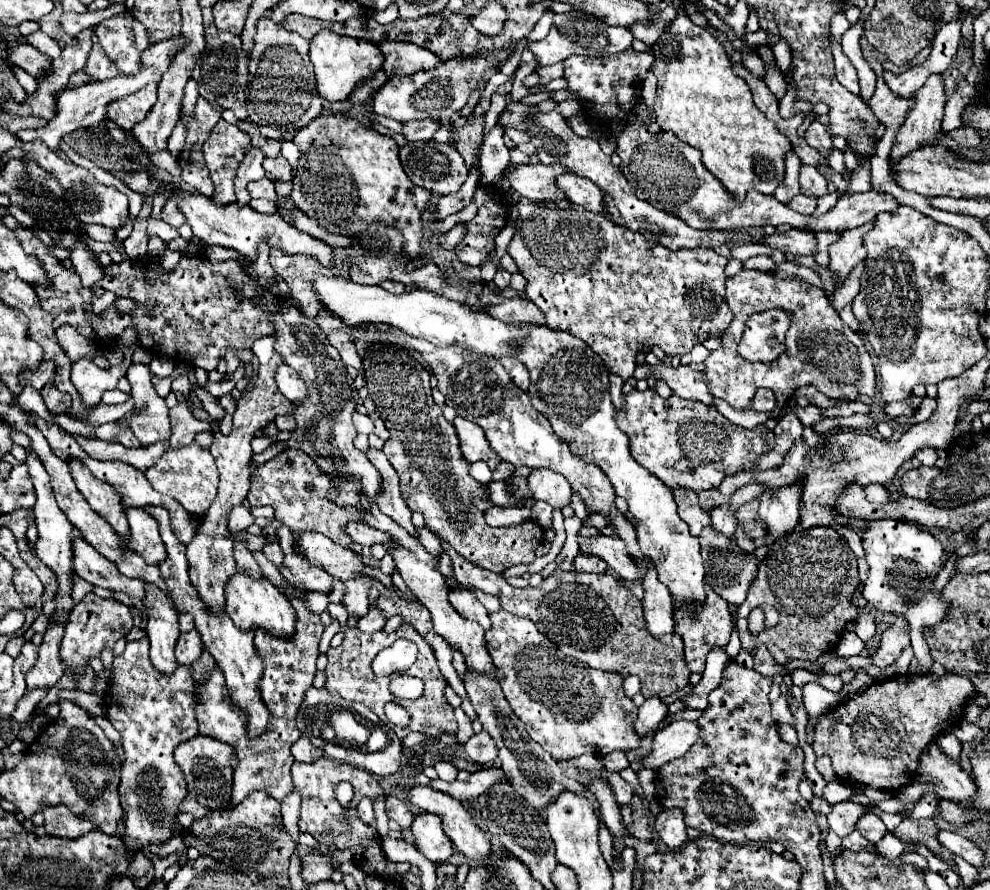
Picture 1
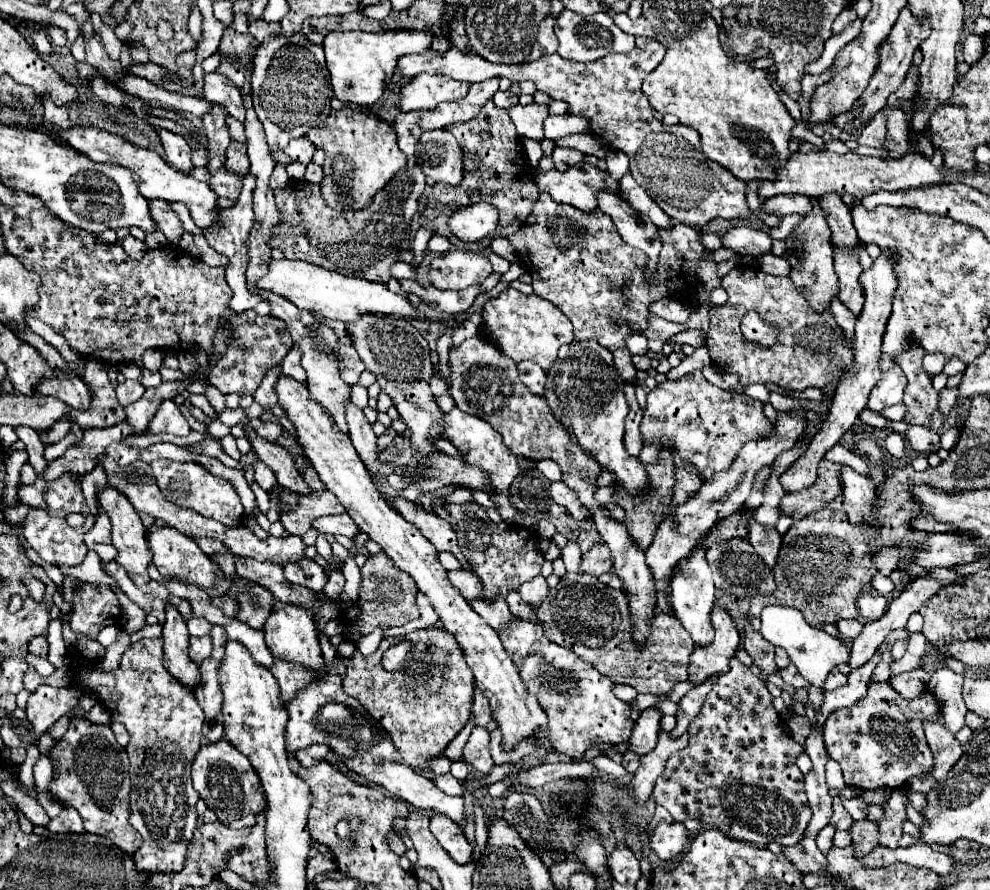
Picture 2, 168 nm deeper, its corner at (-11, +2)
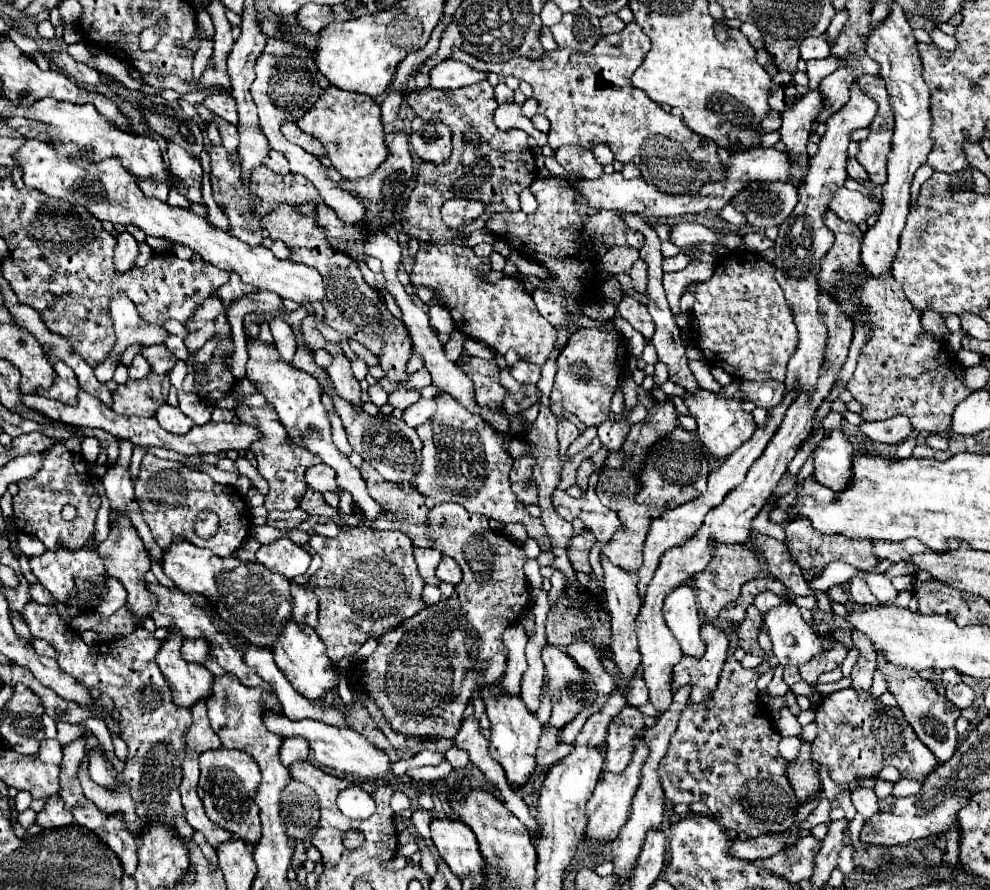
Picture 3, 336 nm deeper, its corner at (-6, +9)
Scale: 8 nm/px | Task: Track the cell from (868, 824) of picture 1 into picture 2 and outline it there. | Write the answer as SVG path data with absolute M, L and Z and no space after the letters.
M854 821L848 833L852 837L852 847L856 847L856 857L864 857L878 847L878 827L872 821Z

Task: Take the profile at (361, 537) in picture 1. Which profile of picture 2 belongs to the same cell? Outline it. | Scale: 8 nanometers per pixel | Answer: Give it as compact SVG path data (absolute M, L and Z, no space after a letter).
M348 513L320 517L320 519L316 519L312 523L312 527L318 533L322 533L322 535L346 535L346 537L354 537L356 533L360 533L358 525L348 517Z

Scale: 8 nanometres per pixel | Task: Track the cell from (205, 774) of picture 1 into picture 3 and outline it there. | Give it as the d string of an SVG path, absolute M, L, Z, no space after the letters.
M217 748L217 750L207 750L199 756L199 768L201 768L199 786L205 790L203 806L209 820L225 830L235 832L241 840L255 844L261 834L259 808L255 800L251 800L261 780L257 762L247 752Z

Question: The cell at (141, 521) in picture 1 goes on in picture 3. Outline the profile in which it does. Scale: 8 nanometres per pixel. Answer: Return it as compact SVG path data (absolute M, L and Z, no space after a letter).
M175 538L169 548L165 548L161 566L177 588L199 592L201 596L209 598L209 602L215 604L217 614L257 646L269 648L269 644L275 642L275 634L279 634L283 628L283 622L291 618L289 580L267 570L263 564L243 562L235 556L219 558L207 548L199 548L189 540Z

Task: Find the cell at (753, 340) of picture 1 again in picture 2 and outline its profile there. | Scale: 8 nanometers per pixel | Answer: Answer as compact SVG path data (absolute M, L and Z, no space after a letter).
M746 313L742 317L742 333L746 339L756 341L764 347L770 347L776 343L776 329L762 321L756 313Z

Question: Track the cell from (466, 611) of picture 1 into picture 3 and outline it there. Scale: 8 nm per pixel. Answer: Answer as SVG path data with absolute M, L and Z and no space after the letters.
M445 556L441 560L441 564L437 566L437 578L441 582L449 582L449 584L459 584L463 580L463 572L459 568L459 564L451 558L451 556Z

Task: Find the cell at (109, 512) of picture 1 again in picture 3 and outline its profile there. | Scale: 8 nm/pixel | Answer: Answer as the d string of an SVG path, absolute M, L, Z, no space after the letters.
M121 514L113 520L113 526L111 526L111 532L107 536L105 542L101 542L101 548L99 552L103 554L103 560L105 560L105 566L107 566L107 574L109 576L115 576L127 590L127 606L135 612L135 616L139 616L141 620L145 616L149 616L153 610L155 610L155 604L157 604L157 598L153 592L147 590L147 584L145 584L145 572L151 568L151 560L149 560L149 554L139 538L139 534L135 532L135 526L131 526L131 520Z

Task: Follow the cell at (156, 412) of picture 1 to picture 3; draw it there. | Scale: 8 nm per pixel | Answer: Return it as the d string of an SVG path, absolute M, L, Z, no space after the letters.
M163 404L157 414L155 414L157 422L167 430L167 432L179 432L179 434L187 434L193 428L193 420L189 416L185 416L179 408L173 408L169 404Z

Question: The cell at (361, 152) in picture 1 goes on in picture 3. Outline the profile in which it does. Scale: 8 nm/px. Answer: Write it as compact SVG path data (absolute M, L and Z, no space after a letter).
M331 86L321 94L311 112L299 118L297 126L323 144L331 166L345 180L361 180L371 176L389 156L385 146L385 130L381 124L381 110L377 102L365 94L351 94Z

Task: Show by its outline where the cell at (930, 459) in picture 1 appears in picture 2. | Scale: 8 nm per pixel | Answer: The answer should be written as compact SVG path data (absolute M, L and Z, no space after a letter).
M910 425L906 431L908 443L914 451L918 453L936 453L940 449L940 435L936 431L930 431L928 427L920 427L920 425Z

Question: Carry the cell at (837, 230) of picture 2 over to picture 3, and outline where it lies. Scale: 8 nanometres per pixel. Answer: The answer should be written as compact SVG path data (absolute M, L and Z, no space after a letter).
M831 210L825 214L825 224L833 230L835 244L827 252L827 258L823 258L823 270L819 272L823 290L839 298L839 304L843 304L847 314L853 318L855 302L863 302L863 306L871 310L873 336L871 342L863 346L857 370L847 384L847 390L865 408L861 416L865 420L883 420L903 414L911 418L917 434L927 436L949 432L955 406L973 390L961 384L955 376L947 346L925 334L919 322L921 316L915 314L915 308L903 294L903 288L899 288L891 274L883 274L883 278L863 278L863 266L859 266L859 246L863 240L861 230L851 222L843 222Z

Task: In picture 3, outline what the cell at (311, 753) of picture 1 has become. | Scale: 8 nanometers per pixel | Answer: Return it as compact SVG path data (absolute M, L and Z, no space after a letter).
M285 738L281 746L281 762L283 766L291 766L295 760L307 760L309 756L309 744L303 738Z

